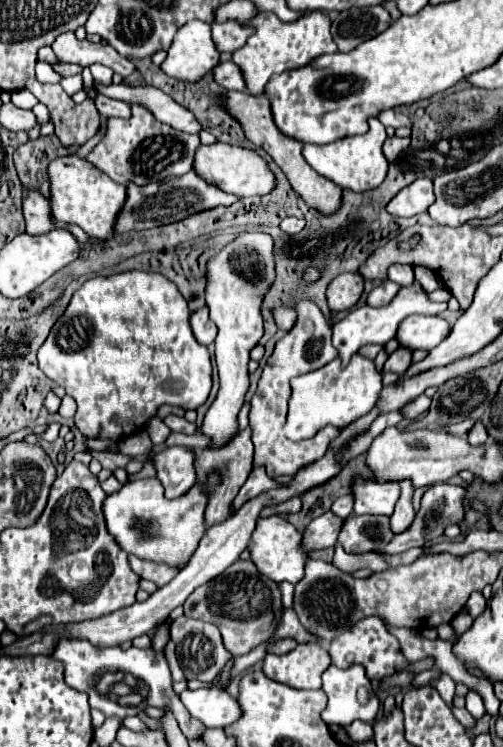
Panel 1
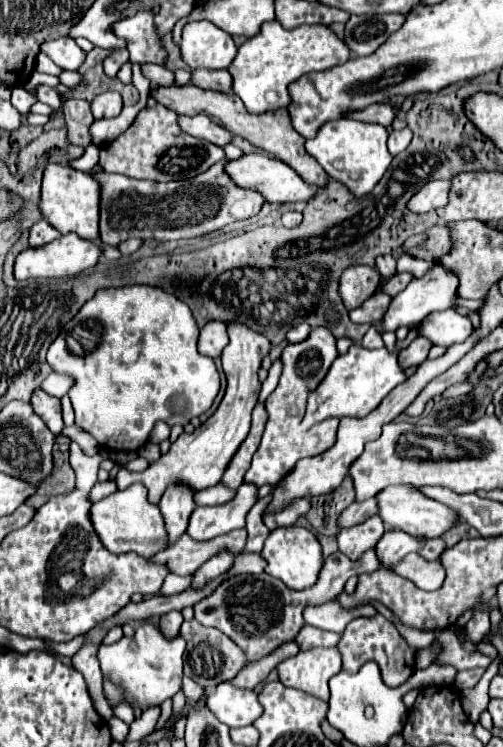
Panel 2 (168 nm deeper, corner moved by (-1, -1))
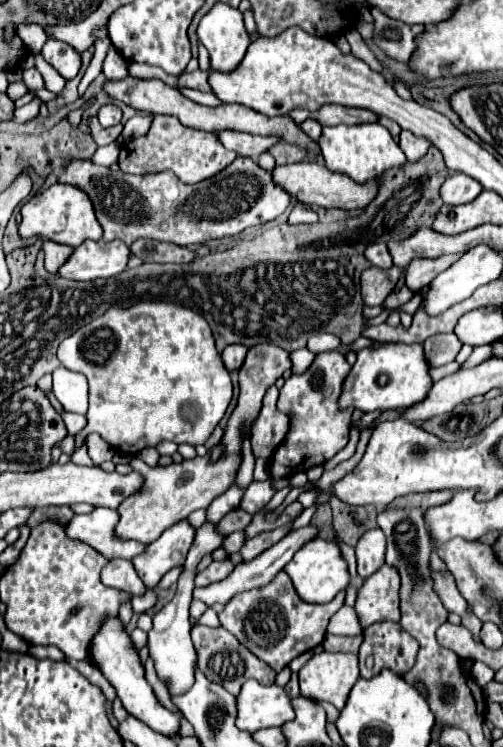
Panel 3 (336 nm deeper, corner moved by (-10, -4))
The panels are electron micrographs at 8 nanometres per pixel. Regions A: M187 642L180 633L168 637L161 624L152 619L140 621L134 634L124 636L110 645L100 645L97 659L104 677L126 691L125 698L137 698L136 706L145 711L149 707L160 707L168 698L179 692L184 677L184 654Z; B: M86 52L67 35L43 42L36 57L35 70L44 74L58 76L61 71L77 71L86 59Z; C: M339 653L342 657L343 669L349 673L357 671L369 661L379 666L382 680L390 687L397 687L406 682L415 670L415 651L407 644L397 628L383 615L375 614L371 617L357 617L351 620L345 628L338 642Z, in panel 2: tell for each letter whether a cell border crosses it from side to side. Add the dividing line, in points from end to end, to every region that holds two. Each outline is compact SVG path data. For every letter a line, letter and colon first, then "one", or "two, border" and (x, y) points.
A: one
B: two, border (40, 53), (46, 54), (62, 70)
C: one

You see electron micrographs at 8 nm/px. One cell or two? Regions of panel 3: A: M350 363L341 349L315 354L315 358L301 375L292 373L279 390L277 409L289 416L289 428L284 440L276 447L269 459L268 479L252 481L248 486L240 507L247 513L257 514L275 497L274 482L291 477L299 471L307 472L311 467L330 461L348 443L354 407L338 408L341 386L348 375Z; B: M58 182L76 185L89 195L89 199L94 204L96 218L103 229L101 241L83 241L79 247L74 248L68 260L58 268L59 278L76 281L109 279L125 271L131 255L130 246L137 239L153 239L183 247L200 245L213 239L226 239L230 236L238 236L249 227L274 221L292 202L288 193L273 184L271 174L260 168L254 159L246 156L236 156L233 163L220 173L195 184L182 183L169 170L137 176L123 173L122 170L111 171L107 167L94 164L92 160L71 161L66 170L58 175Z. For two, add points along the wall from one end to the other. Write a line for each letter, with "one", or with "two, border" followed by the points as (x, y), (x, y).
A: one
B: two, border (102, 240), (108, 242), (118, 239), (129, 246)

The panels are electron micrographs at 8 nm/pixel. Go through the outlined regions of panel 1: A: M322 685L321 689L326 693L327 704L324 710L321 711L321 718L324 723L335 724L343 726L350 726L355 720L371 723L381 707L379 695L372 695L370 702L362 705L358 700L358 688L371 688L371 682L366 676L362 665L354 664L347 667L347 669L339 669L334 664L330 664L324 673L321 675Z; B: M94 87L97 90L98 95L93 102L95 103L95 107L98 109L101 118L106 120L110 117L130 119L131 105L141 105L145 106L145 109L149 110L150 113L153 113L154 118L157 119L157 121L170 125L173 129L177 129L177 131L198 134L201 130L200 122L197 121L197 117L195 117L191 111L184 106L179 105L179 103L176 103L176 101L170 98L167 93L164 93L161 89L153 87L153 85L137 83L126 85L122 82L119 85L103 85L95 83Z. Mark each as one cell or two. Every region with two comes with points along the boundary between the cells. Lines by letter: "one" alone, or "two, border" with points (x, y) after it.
A: one
B: two, border (98, 94), (101, 93), (112, 98), (118, 98), (130, 106)

